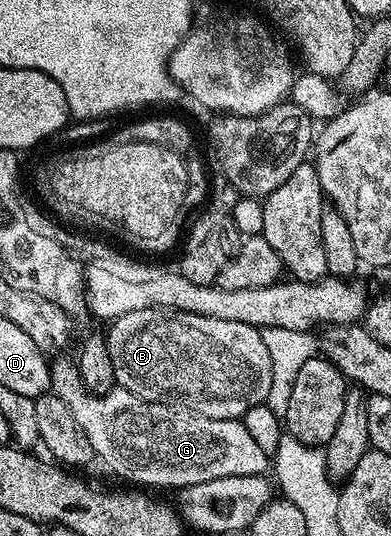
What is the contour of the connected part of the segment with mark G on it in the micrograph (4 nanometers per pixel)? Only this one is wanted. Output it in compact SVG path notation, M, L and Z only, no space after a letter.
M74 360L71 361L55 361L50 362L51 366L51 387L50 392L56 393L57 396L65 403L65 407L69 407L69 411L73 415L73 419L77 419L77 423L81 427L81 431L85 431L85 439L89 439L91 444L92 454L96 458L100 457L113 472L119 477L124 477L127 481L132 481L132 486L147 487L143 485L156 485L159 489L171 489L170 491L178 491L184 489L186 485L193 483L205 483L209 479L225 479L225 475L263 475L269 469L269 454L265 452L263 447L249 436L246 424L242 420L236 419L230 421L229 419L209 419L205 415L197 415L191 413L187 409L181 409L178 405L168 405L161 401L146 401L137 395L133 395L127 389L114 388L110 389L105 394L91 393L81 383L81 375L79 374L79 366Z

